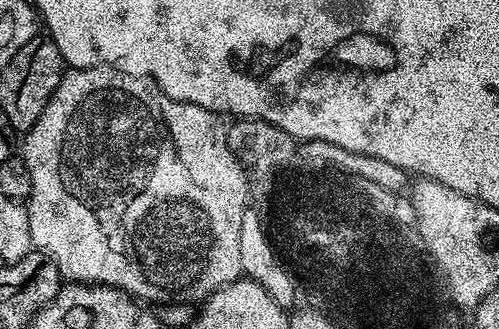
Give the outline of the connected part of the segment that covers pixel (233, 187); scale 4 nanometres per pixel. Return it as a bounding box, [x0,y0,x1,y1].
[22,67,250,305]

